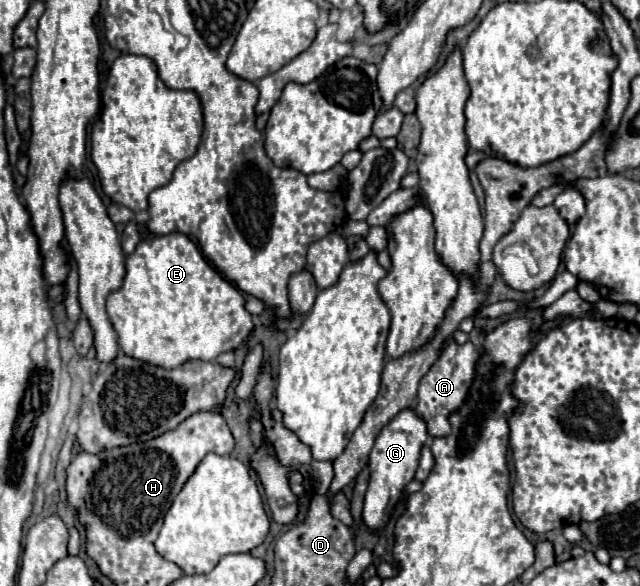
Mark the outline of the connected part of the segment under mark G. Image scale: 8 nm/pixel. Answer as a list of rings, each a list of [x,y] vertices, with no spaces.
[[[400,410],[376,436],[370,452],[370,484],[364,500],[362,520],[370,530],[382,530],[392,514],[392,506],[400,500],[404,486],[414,478],[422,444],[428,440],[426,422],[412,410]]]

